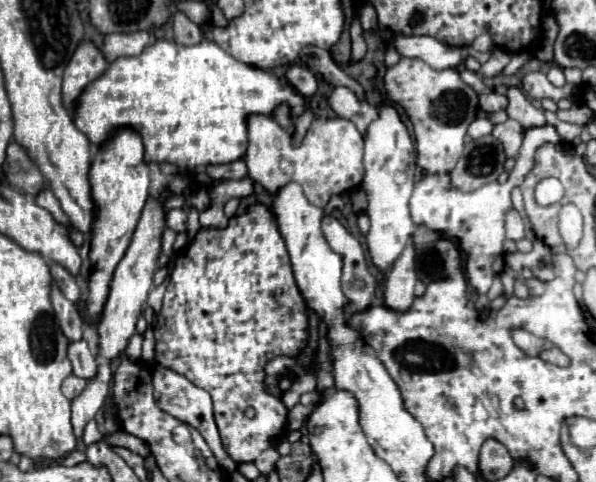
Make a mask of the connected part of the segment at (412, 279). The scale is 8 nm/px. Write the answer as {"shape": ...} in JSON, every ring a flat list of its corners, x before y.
{"shape":[[408,243,386,277,386,291,384,291,386,307,404,311,412,305,414,285,418,281,414,261,416,261,416,249,414,243]]}

